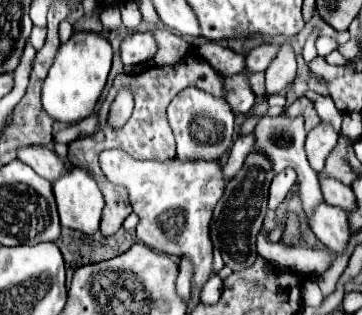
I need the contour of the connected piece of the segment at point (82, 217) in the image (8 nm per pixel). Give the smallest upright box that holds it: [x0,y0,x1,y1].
[52,166,104,234]

